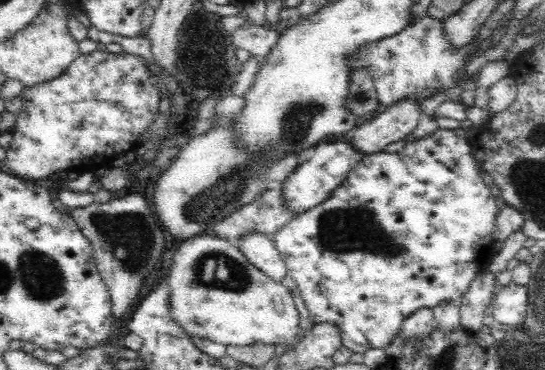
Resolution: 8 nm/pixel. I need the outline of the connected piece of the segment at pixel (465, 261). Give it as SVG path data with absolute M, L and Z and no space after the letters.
M459 126L458 129L438 129L432 135L419 138L405 145L402 151L395 153L377 152L366 156L352 169L343 180L343 183L331 191L327 199L319 205L295 215L291 221L283 224L272 236L275 249L281 254L285 262L287 275L295 281L297 295L304 301L309 310L311 321L314 324L328 322L337 325L343 338L343 346L353 354L363 354L369 349L384 349L388 347L392 338L400 331L402 321L411 313L423 307L435 307L441 301L452 301L459 305L461 295L469 289L469 284L475 275L487 270L491 260L496 254L496 243L492 238L496 226L496 215L499 213L495 198L491 196L489 188L485 186L479 176L479 167L473 162L473 149L469 144L470 139L467 129Z

